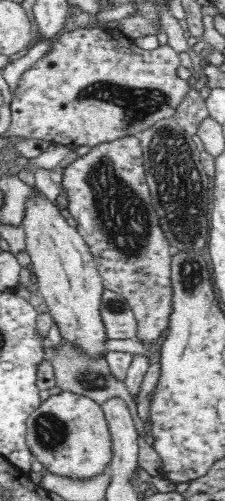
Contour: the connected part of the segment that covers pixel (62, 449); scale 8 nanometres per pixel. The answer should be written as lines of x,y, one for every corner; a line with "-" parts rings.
64,390
50,395
27,420
27,431
28,448
47,471
77,481
108,472
113,456
109,427
101,405
89,397

